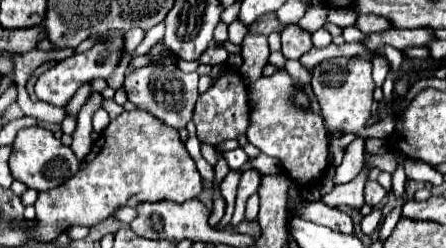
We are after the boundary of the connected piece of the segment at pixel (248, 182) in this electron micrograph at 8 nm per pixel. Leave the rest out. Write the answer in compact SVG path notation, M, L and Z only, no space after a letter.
M249 169L242 174L238 185L233 218L231 218L233 226L237 226L241 220L245 219L246 201L249 196L257 193L261 176L261 172L257 169Z

